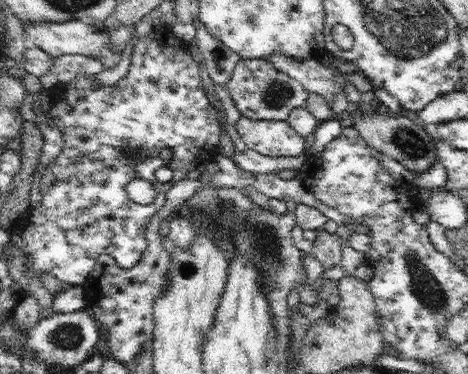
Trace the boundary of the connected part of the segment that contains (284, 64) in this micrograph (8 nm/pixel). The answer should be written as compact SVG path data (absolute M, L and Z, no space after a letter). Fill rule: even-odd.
M271 54L268 59L278 70L298 79L308 92L314 91L322 95L333 112L340 114L346 110L349 102L346 99L343 82L332 69L324 67L320 60L276 54Z

